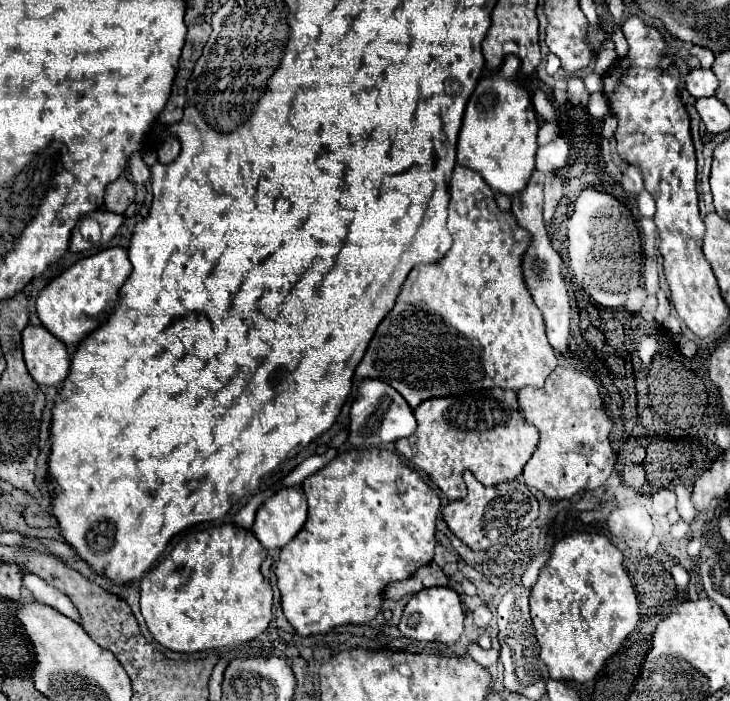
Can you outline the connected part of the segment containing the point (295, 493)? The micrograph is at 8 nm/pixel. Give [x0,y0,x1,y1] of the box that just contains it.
[253,485,307,549]

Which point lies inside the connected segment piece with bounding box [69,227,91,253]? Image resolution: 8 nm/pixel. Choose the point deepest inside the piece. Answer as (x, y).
(78, 244)

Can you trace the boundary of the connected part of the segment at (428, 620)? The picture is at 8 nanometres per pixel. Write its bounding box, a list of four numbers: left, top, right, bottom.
[399,587,465,643]

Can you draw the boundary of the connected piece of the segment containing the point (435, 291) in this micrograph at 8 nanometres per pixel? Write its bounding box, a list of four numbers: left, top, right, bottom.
[355,165,557,409]

